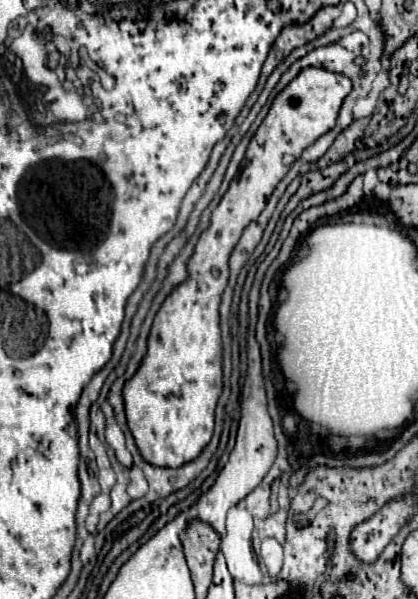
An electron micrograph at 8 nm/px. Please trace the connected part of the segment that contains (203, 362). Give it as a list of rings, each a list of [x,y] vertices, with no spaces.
[[[305,67],[299,71],[299,75],[275,97],[271,103],[271,109],[263,123],[259,125],[257,133],[253,135],[245,161],[249,161],[241,173],[231,181],[227,193],[223,195],[219,207],[211,213],[211,225],[201,233],[193,255],[187,261],[187,279],[179,283],[163,301],[157,319],[153,321],[149,339],[147,339],[147,353],[143,357],[143,363],[139,365],[137,373],[125,383],[123,387],[123,401],[125,401],[125,413],[127,413],[127,425],[133,427],[133,439],[139,447],[139,453],[143,459],[157,467],[179,467],[191,459],[195,459],[201,449],[211,441],[213,435],[213,413],[217,397],[221,395],[223,383],[221,383],[221,329],[219,329],[219,303],[221,293],[229,279],[229,255],[233,247],[237,245],[243,229],[259,217],[259,213],[265,209],[267,199],[271,197],[277,183],[285,177],[289,171],[289,165],[283,163],[283,155],[293,155],[293,159],[299,159],[303,149],[307,149],[315,139],[325,135],[329,129],[333,129],[339,107],[343,99],[351,91],[351,81],[341,75],[333,73],[323,67]]]

